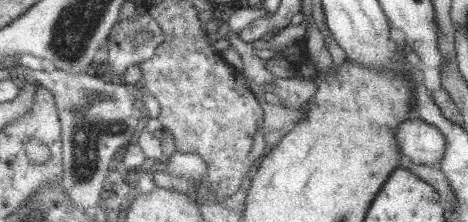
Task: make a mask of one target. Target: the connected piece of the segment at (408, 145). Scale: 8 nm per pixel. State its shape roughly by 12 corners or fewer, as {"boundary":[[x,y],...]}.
{"boundary":[[415,115],[395,132],[403,159],[437,166],[443,135]]}

